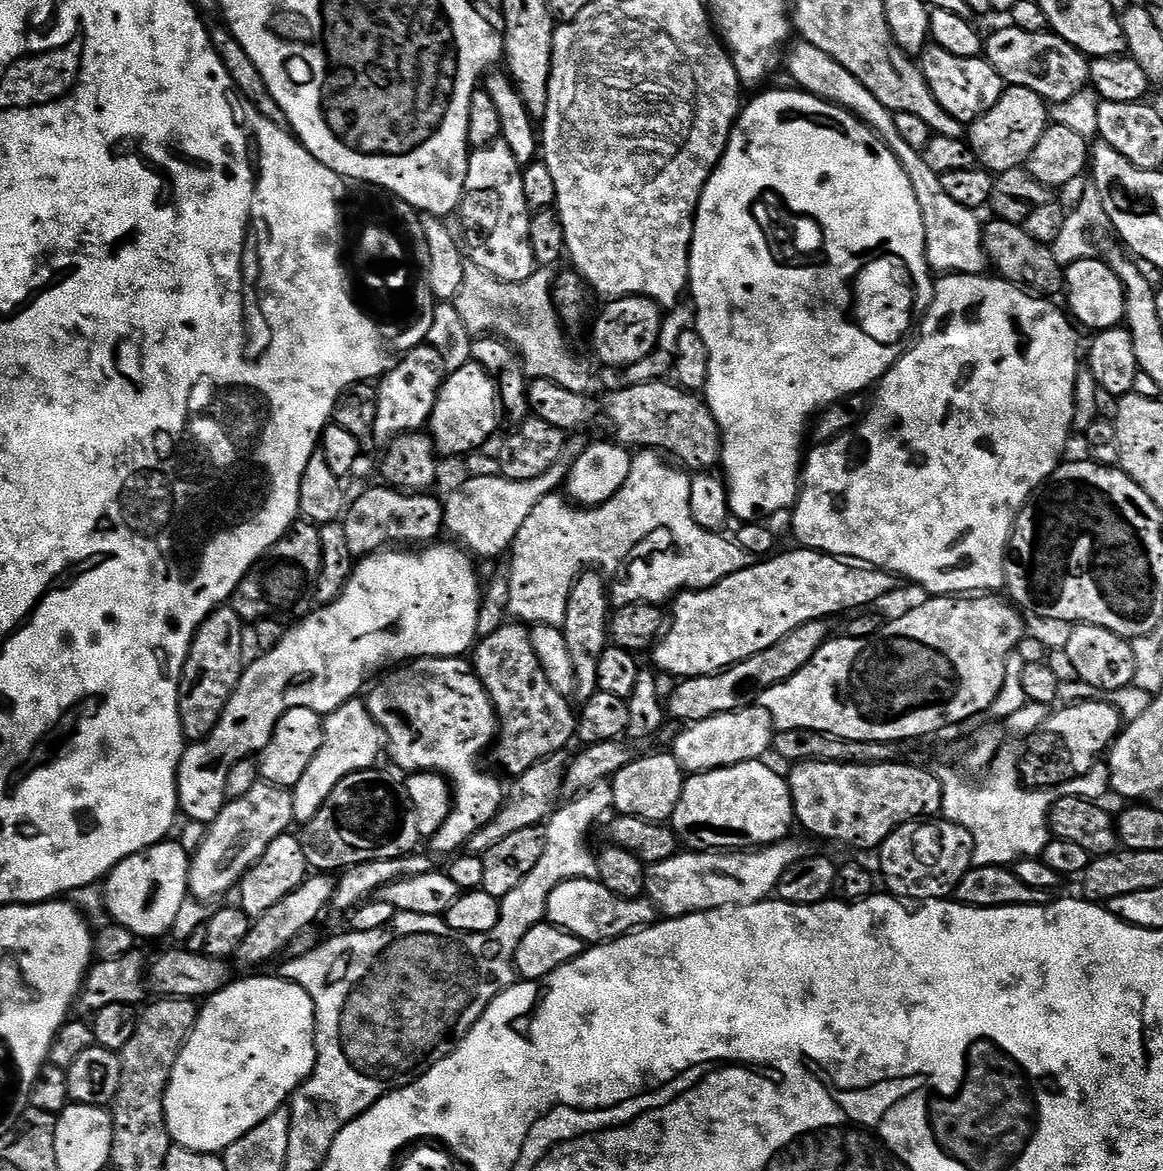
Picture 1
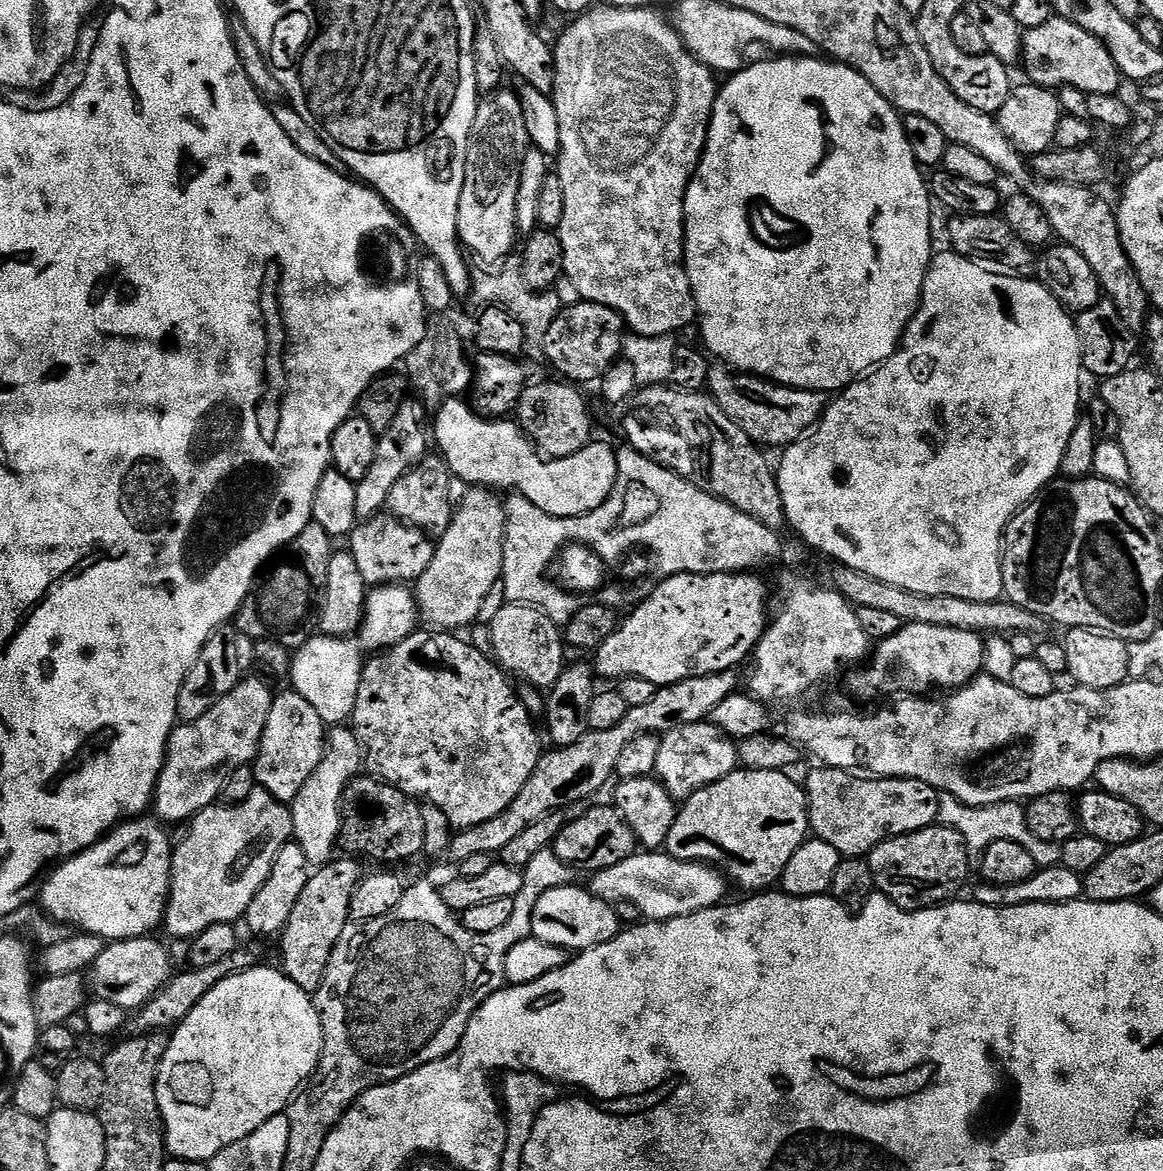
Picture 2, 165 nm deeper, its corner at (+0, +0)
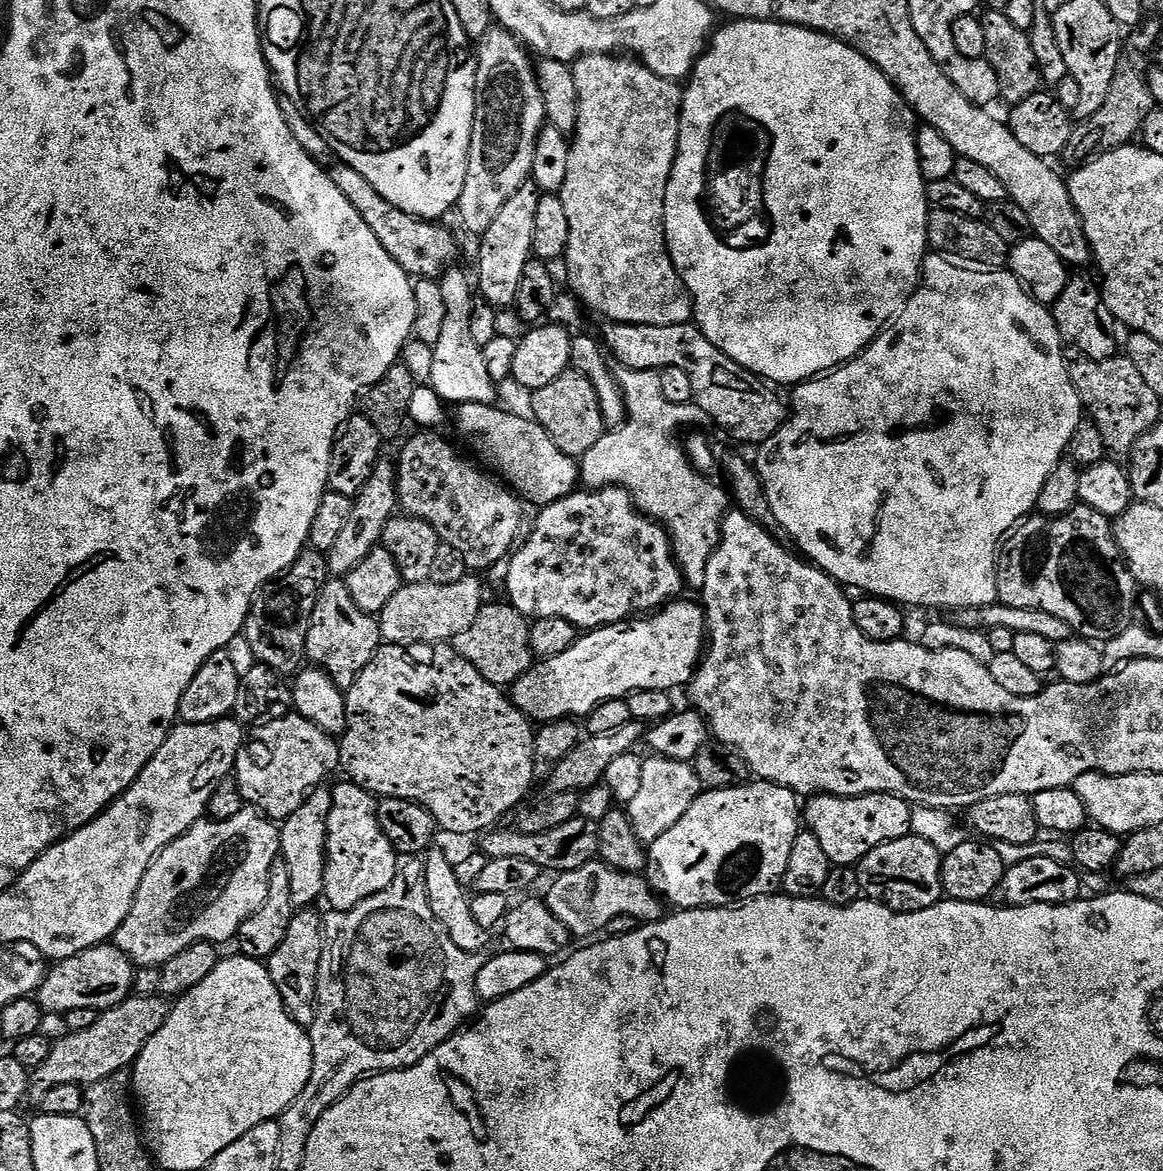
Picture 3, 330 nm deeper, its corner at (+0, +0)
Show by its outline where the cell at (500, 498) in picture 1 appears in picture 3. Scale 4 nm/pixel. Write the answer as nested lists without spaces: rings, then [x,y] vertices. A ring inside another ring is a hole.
[[[464,574],[461,580],[456,580],[453,584],[436,584],[437,582],[429,582],[427,584],[405,584],[403,588],[398,590],[398,594],[394,594],[394,598],[390,598],[386,610],[382,610],[378,617],[380,622],[381,637],[389,644],[443,644],[445,642],[455,641],[458,634],[462,634],[462,630],[466,630],[466,626],[470,626],[470,622],[474,622],[474,618],[478,618],[480,609],[486,603],[484,597],[484,588],[480,585],[479,575]]]

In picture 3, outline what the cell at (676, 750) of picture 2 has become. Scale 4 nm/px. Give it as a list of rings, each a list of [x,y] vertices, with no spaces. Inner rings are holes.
[[[655,754],[649,755],[642,766],[642,782],[638,786],[638,794],[634,802],[626,806],[630,822],[634,826],[634,834],[646,846],[653,844],[670,826],[678,823],[678,818],[694,806],[694,802],[700,797],[702,785],[693,765],[687,760],[675,760]]]

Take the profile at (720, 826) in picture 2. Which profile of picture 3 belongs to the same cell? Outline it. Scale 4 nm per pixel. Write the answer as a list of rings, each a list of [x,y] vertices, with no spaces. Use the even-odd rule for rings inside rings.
[[[757,779],[755,782],[738,784],[728,788],[714,788],[701,791],[700,797],[678,818],[675,826],[670,826],[662,838],[658,838],[653,844],[647,845],[648,867],[646,869],[646,879],[651,884],[652,889],[660,899],[673,904],[673,909],[687,910],[690,908],[731,908],[737,904],[746,904],[749,900],[757,900],[763,896],[771,896],[783,885],[786,874],[786,862],[790,862],[790,850],[794,847],[794,838],[802,831],[802,804],[796,793],[789,788],[783,788],[777,784],[770,784],[767,780]]]

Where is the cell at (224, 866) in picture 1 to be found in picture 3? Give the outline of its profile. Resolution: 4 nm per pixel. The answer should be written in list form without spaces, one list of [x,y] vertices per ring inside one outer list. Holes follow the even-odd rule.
[[[251,806],[244,807],[229,820],[201,820],[162,849],[146,870],[142,886],[138,886],[134,906],[114,937],[116,947],[128,953],[132,963],[140,968],[160,968],[170,962],[174,954],[182,954],[186,946],[194,946],[198,942],[224,946],[231,936],[233,939],[239,933],[242,922],[246,922],[246,918],[266,902],[270,874],[279,856],[279,827]]]

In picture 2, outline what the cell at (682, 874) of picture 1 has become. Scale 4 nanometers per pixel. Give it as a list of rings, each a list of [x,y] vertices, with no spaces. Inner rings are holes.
[[[664,850],[637,851],[635,856],[618,862],[618,866],[595,873],[591,880],[590,891],[597,899],[607,900],[613,906],[628,900],[638,906],[641,917],[649,921],[682,918],[686,914],[717,907],[725,899],[726,880],[715,867],[703,862],[679,860]]]

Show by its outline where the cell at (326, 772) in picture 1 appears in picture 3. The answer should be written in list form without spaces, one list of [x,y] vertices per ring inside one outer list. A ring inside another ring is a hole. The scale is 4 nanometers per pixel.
[[[327,787],[314,788],[290,814],[288,820],[279,825],[280,856],[290,870],[290,898],[293,909],[303,910],[313,907],[324,895],[324,879],[326,878],[326,862],[328,861],[328,819],[332,794]]]

